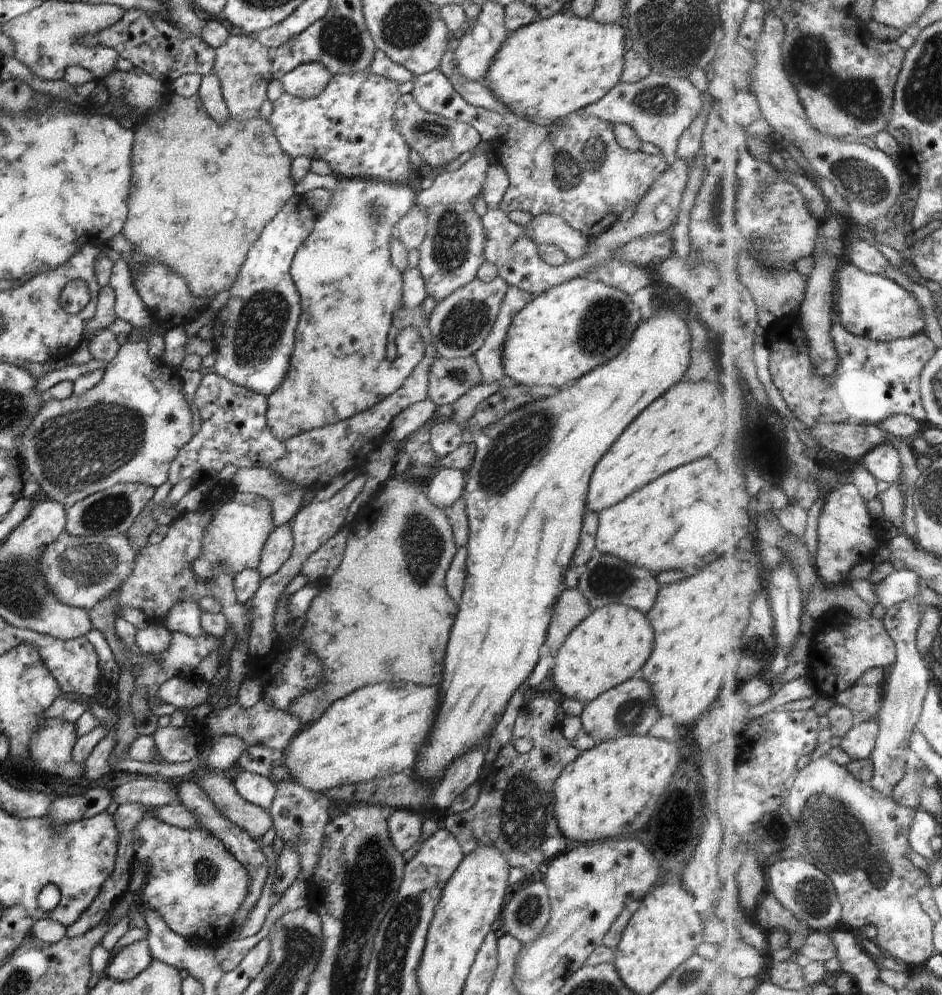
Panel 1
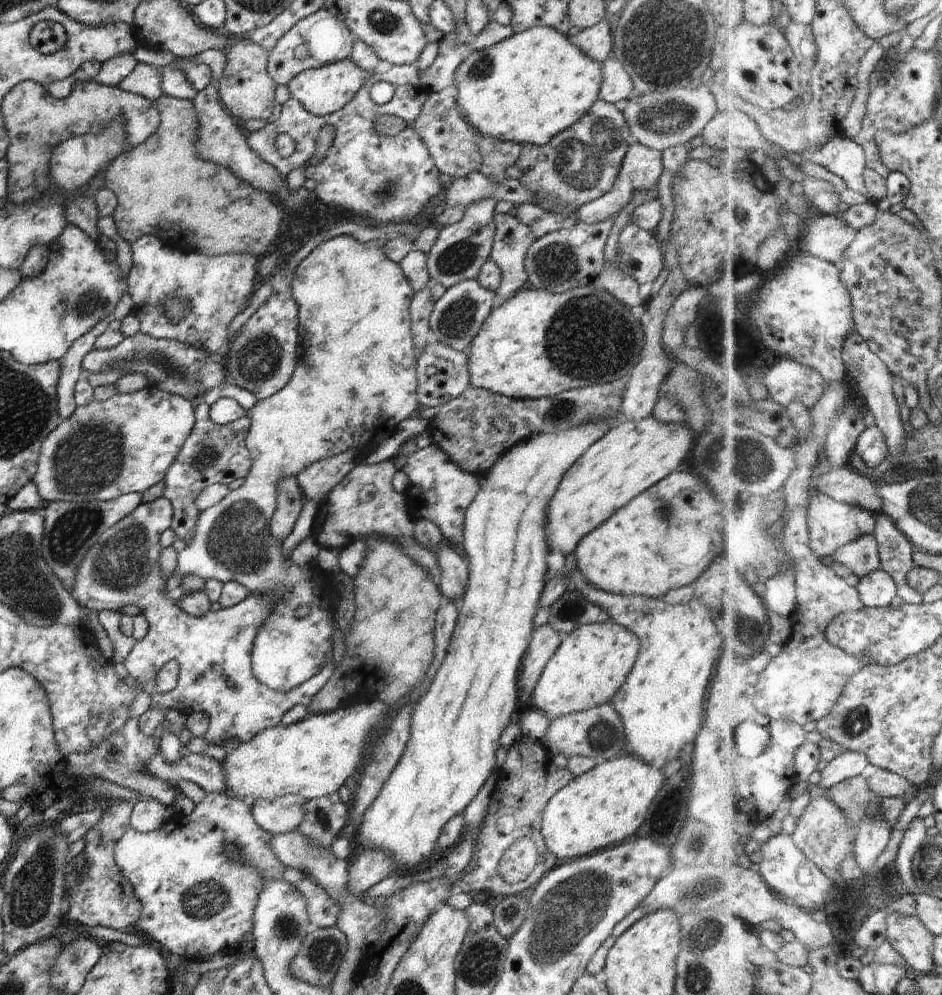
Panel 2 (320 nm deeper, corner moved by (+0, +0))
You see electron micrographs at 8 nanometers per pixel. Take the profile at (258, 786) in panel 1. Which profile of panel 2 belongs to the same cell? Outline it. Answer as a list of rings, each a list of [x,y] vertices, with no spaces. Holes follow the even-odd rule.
[[[284,795],[273,801],[262,799],[251,806],[256,824],[272,835],[298,831],[305,818],[303,804],[307,800],[298,795]]]

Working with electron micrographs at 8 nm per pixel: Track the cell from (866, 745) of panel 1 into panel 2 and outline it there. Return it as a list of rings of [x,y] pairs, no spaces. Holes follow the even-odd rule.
[[[846,750],[836,760],[830,761],[821,772],[822,780],[819,786],[826,791],[845,780],[859,777],[870,763],[863,752]]]

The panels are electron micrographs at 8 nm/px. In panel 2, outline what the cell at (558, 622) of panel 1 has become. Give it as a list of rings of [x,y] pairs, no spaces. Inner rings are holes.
[[[544,625],[532,631],[530,644],[522,655],[522,676],[518,676],[524,694],[532,694],[532,690],[536,686],[536,680],[540,678],[544,667],[554,656],[562,638],[563,636],[550,625]]]

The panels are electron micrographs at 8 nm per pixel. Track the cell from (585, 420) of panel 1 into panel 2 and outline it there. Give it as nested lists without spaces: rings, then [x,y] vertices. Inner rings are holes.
[[[605,421],[589,422],[583,425],[573,427],[566,432],[560,434],[537,434],[523,441],[517,442],[510,450],[506,451],[502,455],[496,464],[484,475],[478,475],[477,481],[479,484],[478,492],[474,497],[474,500],[470,503],[470,506],[466,509],[465,519],[463,522],[463,549],[466,553],[468,564],[469,564],[469,577],[467,586],[468,590],[464,593],[464,598],[460,602],[460,618],[457,618],[456,628],[452,633],[450,641],[450,650],[448,650],[448,656],[446,660],[442,662],[442,668],[434,675],[431,680],[430,688],[425,691],[422,698],[418,700],[412,715],[412,724],[410,731],[410,738],[406,748],[404,749],[403,755],[398,761],[398,766],[394,767],[394,772],[386,779],[386,782],[382,785],[379,790],[378,796],[374,799],[374,802],[370,803],[368,810],[366,810],[363,818],[363,822],[358,826],[356,832],[356,839],[354,846],[358,846],[359,851],[362,852],[364,849],[370,851],[382,851],[387,855],[390,855],[393,859],[393,864],[396,870],[409,871],[414,868],[416,864],[420,862],[426,862],[430,856],[434,856],[438,852],[437,842],[440,838],[444,825],[455,816],[463,814],[464,809],[472,802],[472,799],[478,794],[478,790],[482,788],[482,785],[491,773],[496,769],[495,754],[500,746],[500,736],[502,731],[510,721],[512,720],[512,714],[516,712],[516,704],[518,704],[518,686],[516,686],[516,676],[518,676],[518,668],[520,668],[520,662],[522,655],[526,652],[526,646],[528,646],[528,638],[530,638],[530,632],[532,632],[532,618],[536,614],[536,610],[540,608],[538,606],[538,600],[542,594],[542,589],[545,587],[545,580],[549,575],[550,571],[546,566],[548,550],[545,541],[545,516],[547,509],[547,502],[554,496],[555,490],[558,488],[558,483],[562,480],[562,475],[566,472],[567,468],[570,468],[577,458],[586,452],[589,446],[592,446],[602,435],[606,434],[610,430],[609,423]]]

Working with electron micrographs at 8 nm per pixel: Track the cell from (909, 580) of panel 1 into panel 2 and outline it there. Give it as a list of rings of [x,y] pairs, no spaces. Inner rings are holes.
[[[883,568],[863,576],[856,588],[863,604],[869,607],[889,607],[899,595],[896,580]]]

